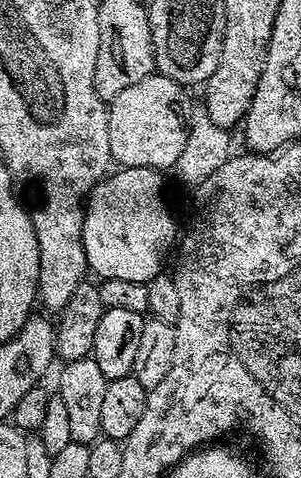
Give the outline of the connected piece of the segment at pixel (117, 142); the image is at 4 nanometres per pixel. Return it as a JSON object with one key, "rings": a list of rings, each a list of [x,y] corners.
{"rings":[[[155,72],[109,99],[108,144],[110,157],[119,167],[135,166],[159,172],[166,172],[169,166],[177,167],[188,133],[188,117],[182,107],[183,90],[176,80]]]}

